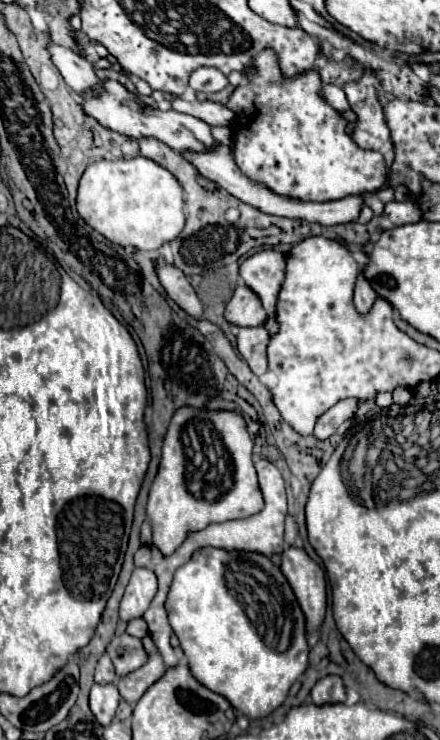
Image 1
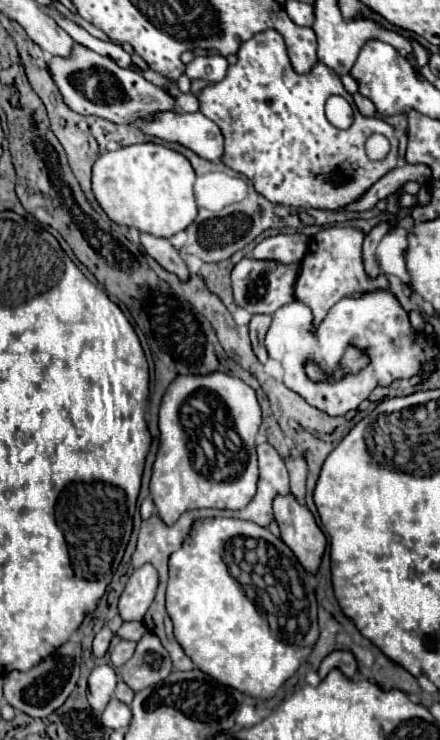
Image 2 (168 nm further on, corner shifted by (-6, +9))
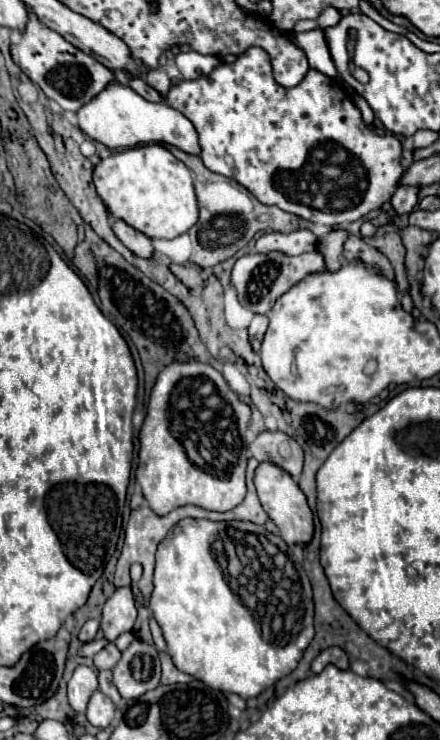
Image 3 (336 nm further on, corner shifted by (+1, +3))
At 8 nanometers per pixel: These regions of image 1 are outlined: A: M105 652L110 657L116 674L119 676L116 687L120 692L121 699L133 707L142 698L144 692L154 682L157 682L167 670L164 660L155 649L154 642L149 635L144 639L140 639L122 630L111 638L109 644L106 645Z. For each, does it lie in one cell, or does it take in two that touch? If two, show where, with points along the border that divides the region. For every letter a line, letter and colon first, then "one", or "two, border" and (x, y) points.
A: two, border (142, 639), (141, 642), (149, 654), (148, 660), (143, 665), (119, 677)

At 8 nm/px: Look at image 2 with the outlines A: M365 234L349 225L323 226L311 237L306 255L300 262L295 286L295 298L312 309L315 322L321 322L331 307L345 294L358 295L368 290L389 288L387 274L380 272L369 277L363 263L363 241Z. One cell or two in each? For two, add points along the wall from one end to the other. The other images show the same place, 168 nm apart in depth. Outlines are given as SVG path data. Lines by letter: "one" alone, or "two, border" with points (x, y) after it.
A: one

